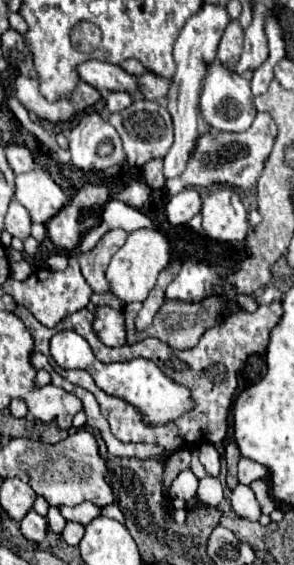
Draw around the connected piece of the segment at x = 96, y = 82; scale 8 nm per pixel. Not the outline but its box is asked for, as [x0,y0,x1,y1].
[79,61,139,93]

